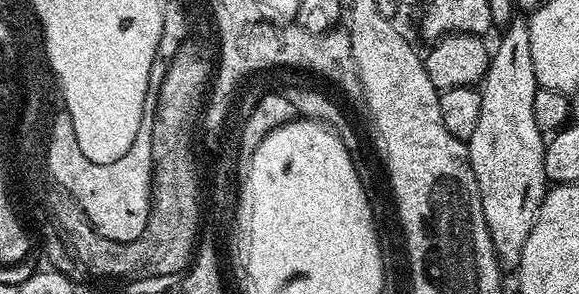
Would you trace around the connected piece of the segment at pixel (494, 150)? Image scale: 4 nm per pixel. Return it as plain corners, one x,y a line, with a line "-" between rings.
516,16
504,27
502,39
498,47
493,47
490,56
490,67
480,83
482,99
480,100
480,120
476,123
476,132
472,132
468,149
472,172
476,176
476,184
480,192
480,204
484,208
484,220
488,224
488,232
492,236
492,248
498,257
498,265
502,268
517,267
520,256
524,252
524,244
528,240
528,232
532,232
532,224
538,215
538,209
548,189
548,179
544,168
546,142
544,132
536,124
536,116
532,112
532,99
536,96
539,84
536,72
532,68
532,44
530,43
530,24
525,17

